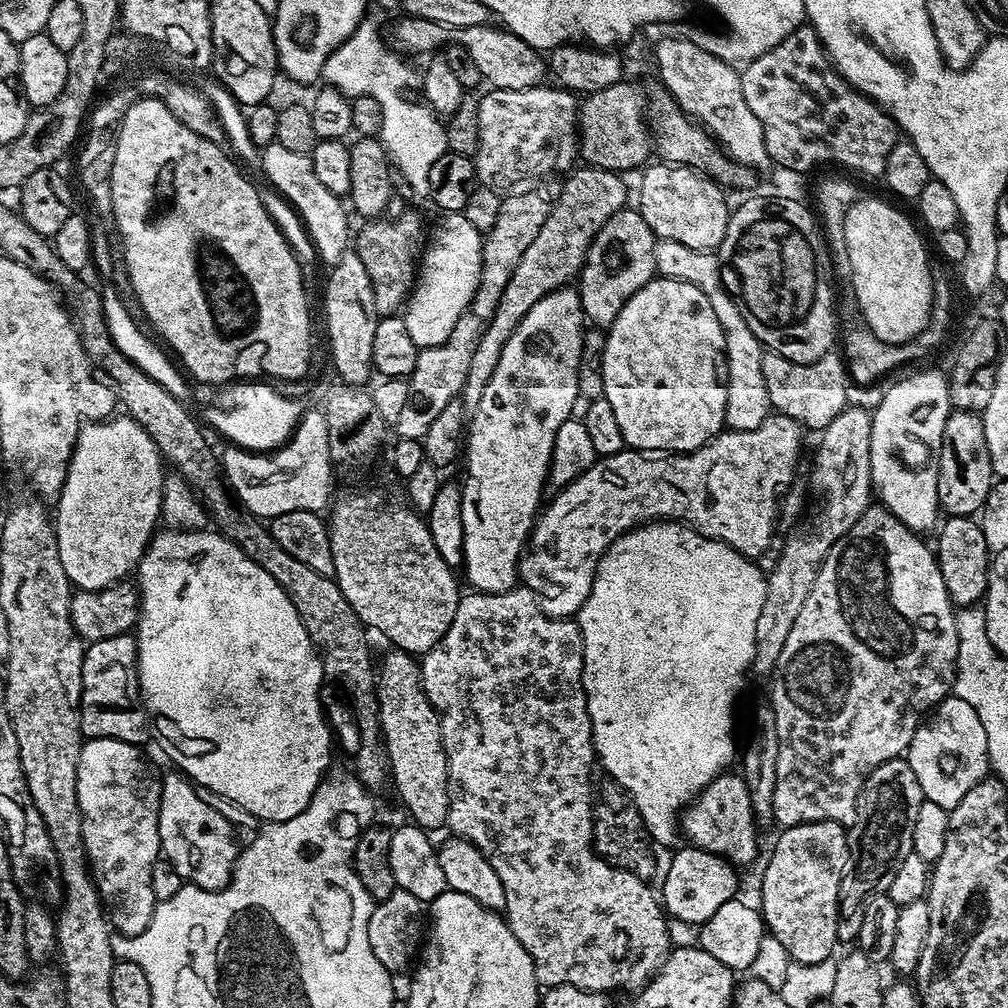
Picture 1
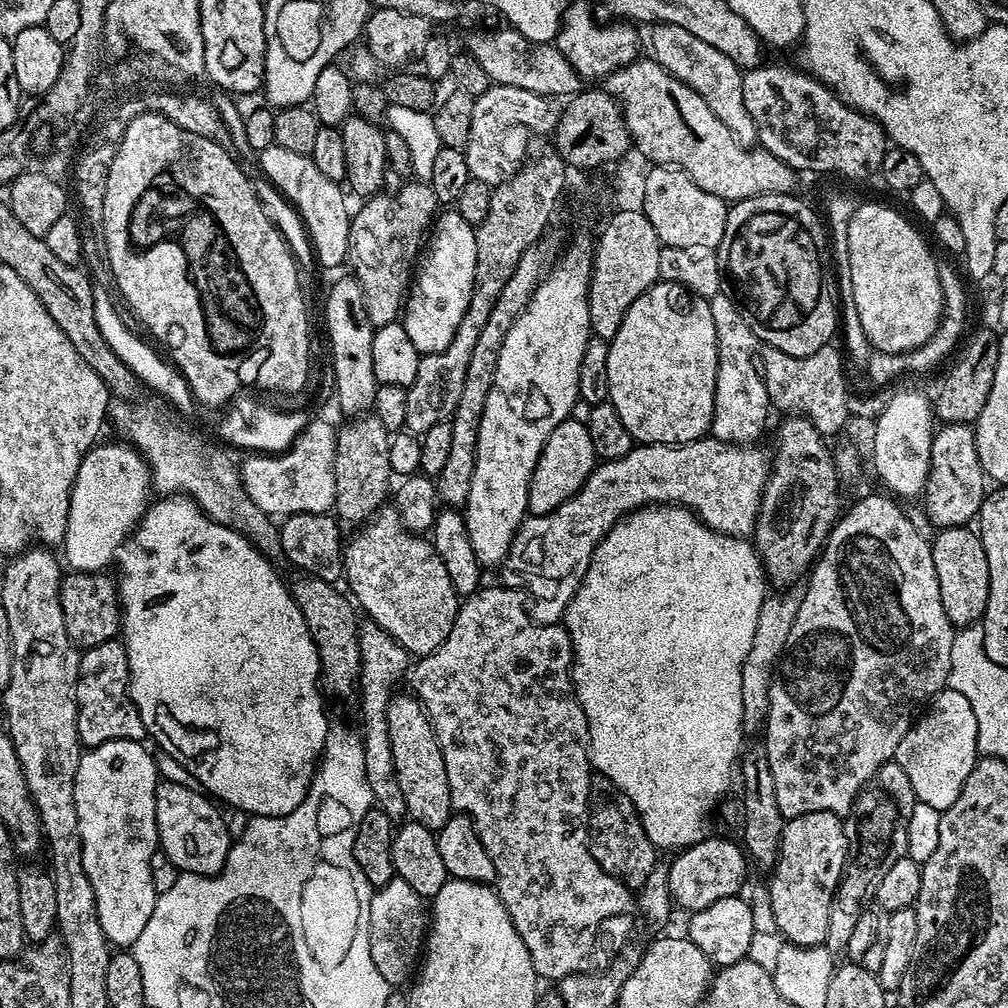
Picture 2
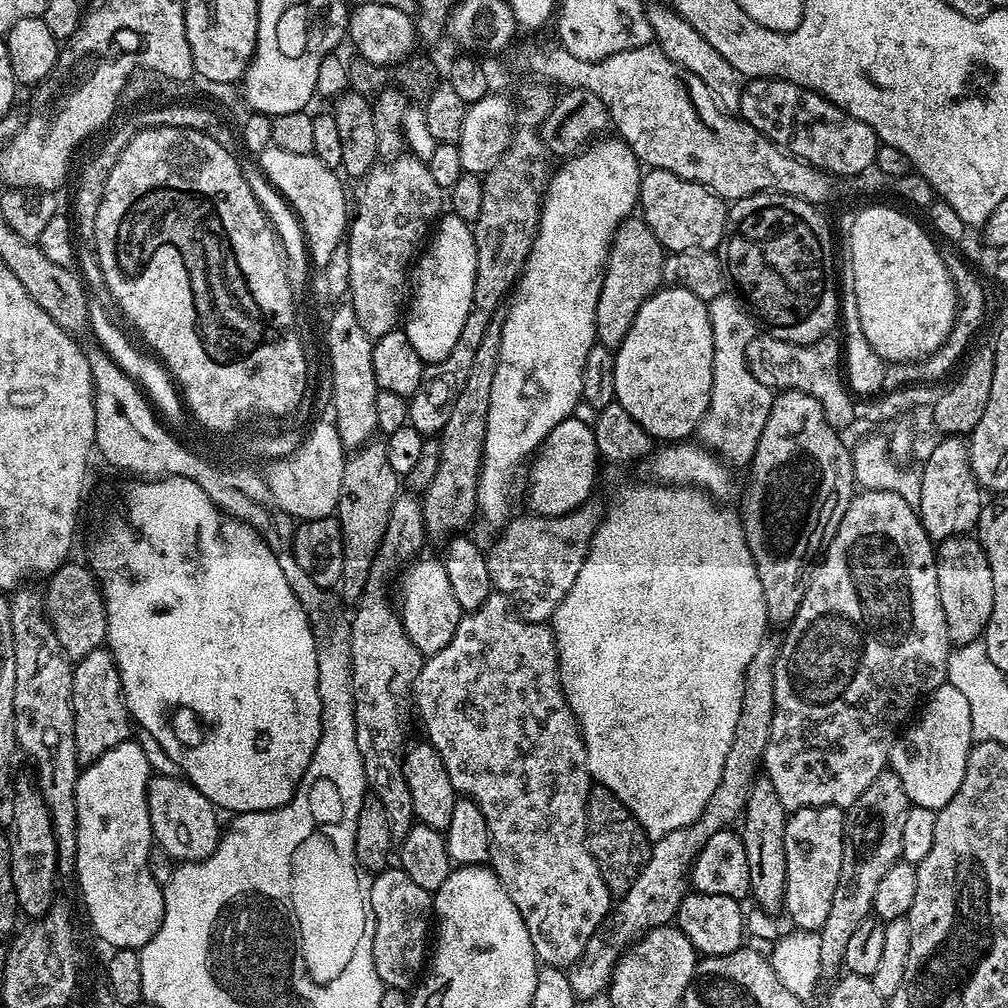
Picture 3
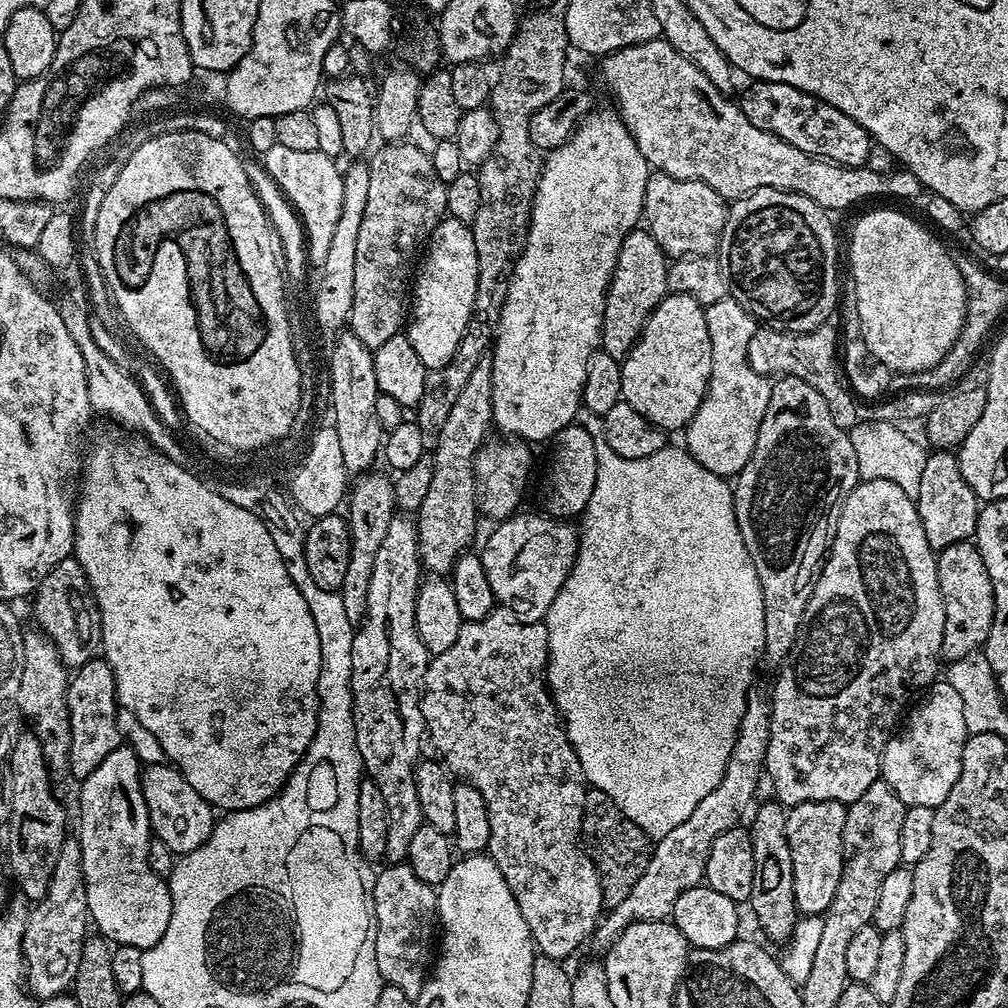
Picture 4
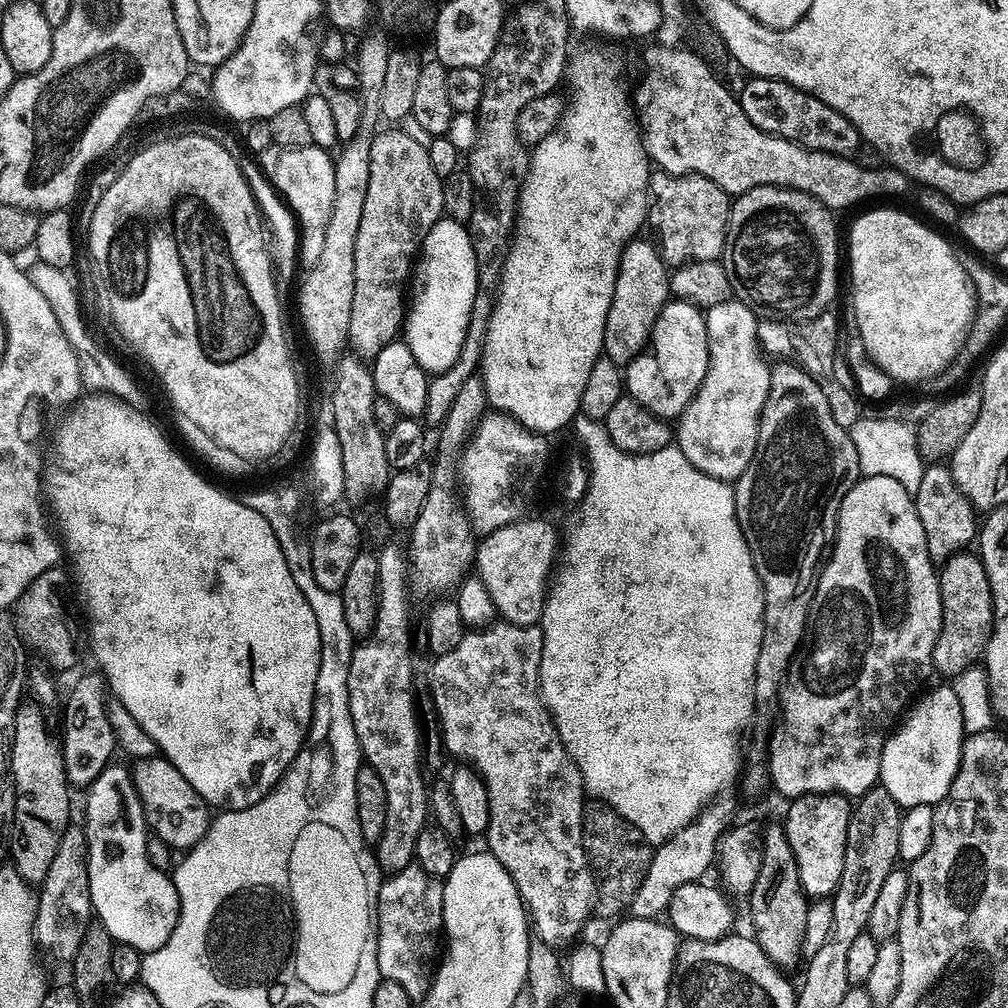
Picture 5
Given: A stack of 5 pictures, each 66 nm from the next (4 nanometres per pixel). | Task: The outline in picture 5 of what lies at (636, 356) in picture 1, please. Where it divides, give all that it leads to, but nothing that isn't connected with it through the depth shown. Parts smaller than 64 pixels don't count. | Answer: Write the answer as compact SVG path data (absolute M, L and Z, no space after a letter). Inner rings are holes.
M669 299L652 327L647 349L626 368L626 392L654 415L672 422L684 413L702 386L708 369L708 322L705 313L685 300Z

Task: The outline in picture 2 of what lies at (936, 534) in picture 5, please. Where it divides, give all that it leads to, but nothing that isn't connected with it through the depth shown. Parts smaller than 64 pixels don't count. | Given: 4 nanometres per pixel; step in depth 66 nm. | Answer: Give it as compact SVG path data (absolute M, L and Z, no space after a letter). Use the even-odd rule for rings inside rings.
M941 423L932 433L930 470L922 493L925 514L936 523L937 529L971 525L980 515L986 495L984 484L986 477L978 458L973 425Z

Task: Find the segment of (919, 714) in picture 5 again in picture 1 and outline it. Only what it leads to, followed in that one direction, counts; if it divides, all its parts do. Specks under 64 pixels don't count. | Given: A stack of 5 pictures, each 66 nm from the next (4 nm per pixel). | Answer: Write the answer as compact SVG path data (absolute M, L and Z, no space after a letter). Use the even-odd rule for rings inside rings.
M954 694L945 696L944 701L936 705L931 715L917 727L906 759L910 770L914 770L914 778L918 778L918 786L922 786L925 800L938 802L938 806L949 810L958 806L958 802L966 798L966 790L990 772L986 730L982 730L982 721L978 714L974 714L974 706L962 702L962 698Z

